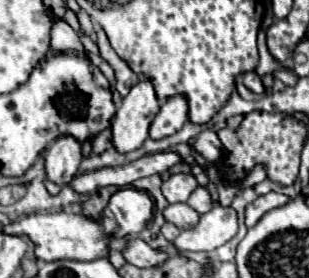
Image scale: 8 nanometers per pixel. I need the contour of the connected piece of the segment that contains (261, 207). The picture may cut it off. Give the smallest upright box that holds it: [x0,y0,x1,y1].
[245,193,287,227]

